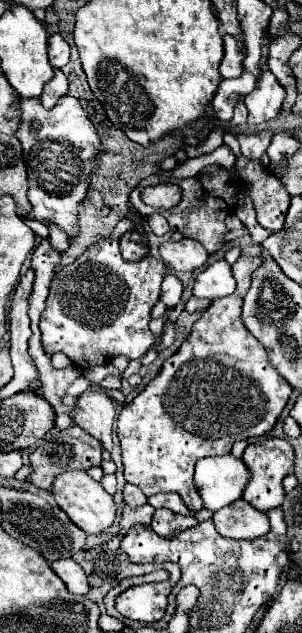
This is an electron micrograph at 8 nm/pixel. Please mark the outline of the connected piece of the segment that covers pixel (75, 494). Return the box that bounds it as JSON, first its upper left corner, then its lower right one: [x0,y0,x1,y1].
[54,470,116,534]

